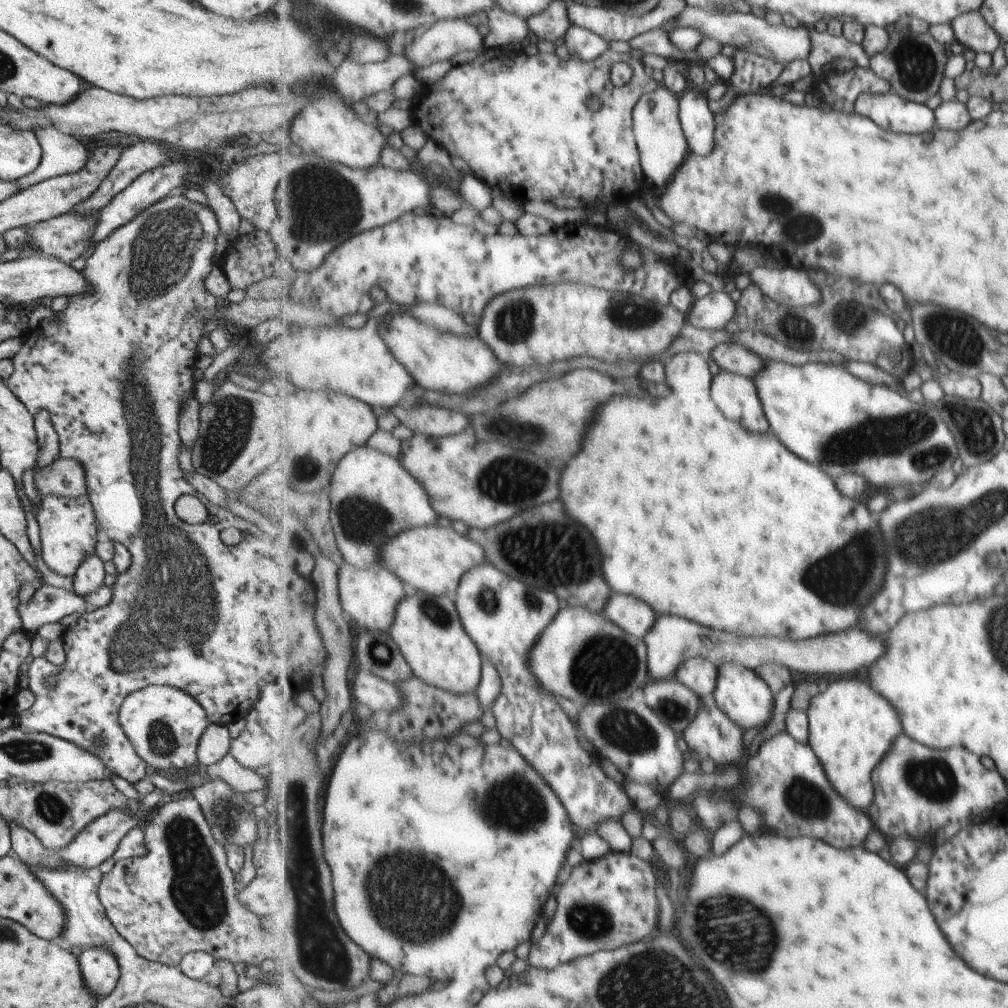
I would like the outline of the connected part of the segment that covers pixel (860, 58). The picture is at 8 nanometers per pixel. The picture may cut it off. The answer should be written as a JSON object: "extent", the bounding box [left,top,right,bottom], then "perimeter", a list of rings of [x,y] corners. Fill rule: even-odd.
{"extent":[808,29,871,75],"perimeter":[[[812,29],[811,40],[813,40],[813,48],[808,60],[817,75],[821,74],[821,68],[825,64],[841,58],[849,58],[856,62],[856,66],[871,69],[870,58],[867,58],[867,52],[863,50],[862,45],[849,42],[845,36],[819,34]]]}

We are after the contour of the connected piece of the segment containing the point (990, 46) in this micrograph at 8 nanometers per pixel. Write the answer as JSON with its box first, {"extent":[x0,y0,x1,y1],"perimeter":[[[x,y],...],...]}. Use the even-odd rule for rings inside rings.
{"extent":[949,11,1001,55],"perimeter":[[[978,11],[963,12],[962,15],[955,16],[955,19],[949,22],[949,26],[953,30],[955,41],[963,47],[963,50],[970,49],[975,53],[991,55],[1001,42]]]}

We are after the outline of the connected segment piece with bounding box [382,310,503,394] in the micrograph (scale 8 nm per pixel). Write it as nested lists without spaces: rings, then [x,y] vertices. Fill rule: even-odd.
[[[391,311],[387,314],[388,325],[382,332],[383,340],[399,361],[425,389],[449,394],[465,394],[479,384],[485,386],[503,362],[494,355],[492,348],[482,339],[481,330],[477,337],[460,337],[414,319],[409,313]]]

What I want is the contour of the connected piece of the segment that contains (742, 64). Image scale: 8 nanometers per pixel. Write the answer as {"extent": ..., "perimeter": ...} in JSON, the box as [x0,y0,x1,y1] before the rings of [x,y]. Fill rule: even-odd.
{"extent":[728,49,786,95],"perimeter":[[[737,49],[732,58],[734,73],[728,84],[731,84],[739,95],[768,92],[777,85],[786,67],[777,60],[742,49]]]}

